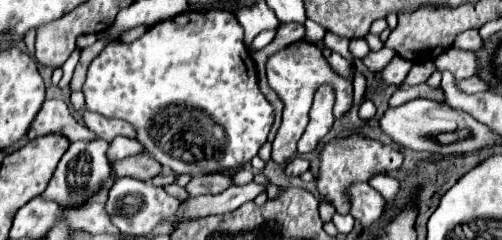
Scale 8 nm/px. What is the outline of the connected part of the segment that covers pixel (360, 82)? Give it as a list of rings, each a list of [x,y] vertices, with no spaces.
[[[355,72],[353,76],[353,86],[355,86],[355,104],[359,104],[359,100],[365,96],[365,88],[367,88],[367,78],[361,72]]]

